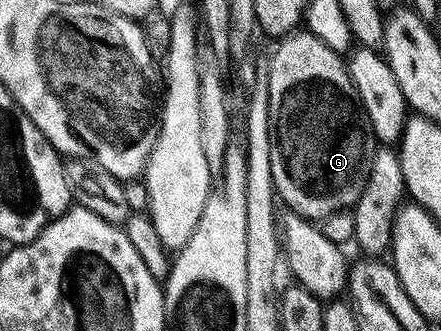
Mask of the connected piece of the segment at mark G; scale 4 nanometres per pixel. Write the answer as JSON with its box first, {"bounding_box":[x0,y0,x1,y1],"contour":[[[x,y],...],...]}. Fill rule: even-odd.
{"bounding_box":[267,32,379,224],"contour":[[[308,32],[286,34],[274,46],[277,47],[273,50],[273,59],[267,62],[270,76],[270,170],[267,174],[273,178],[276,197],[281,197],[290,211],[311,223],[321,224],[336,213],[357,205],[379,143],[342,55]]]}

